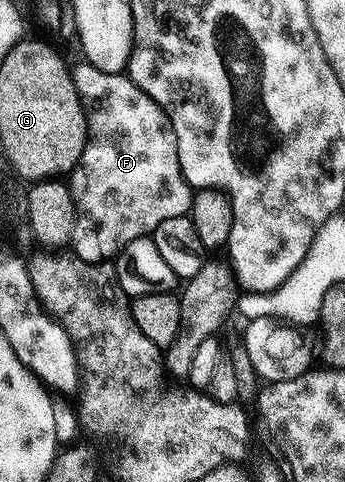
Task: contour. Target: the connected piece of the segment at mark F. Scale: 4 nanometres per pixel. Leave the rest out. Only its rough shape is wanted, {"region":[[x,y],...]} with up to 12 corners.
{"region":[[71,69],[87,142],[70,248],[107,263],[193,190],[126,72]]}

